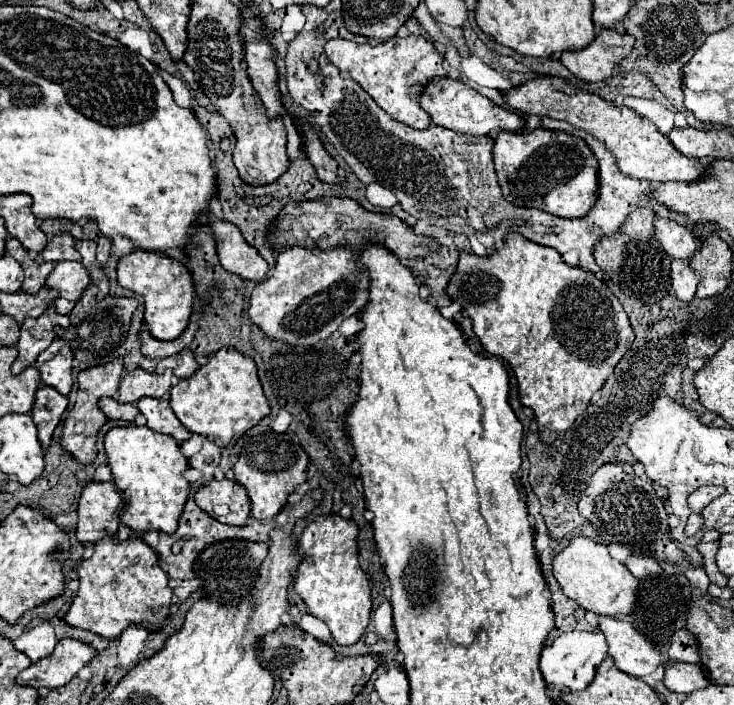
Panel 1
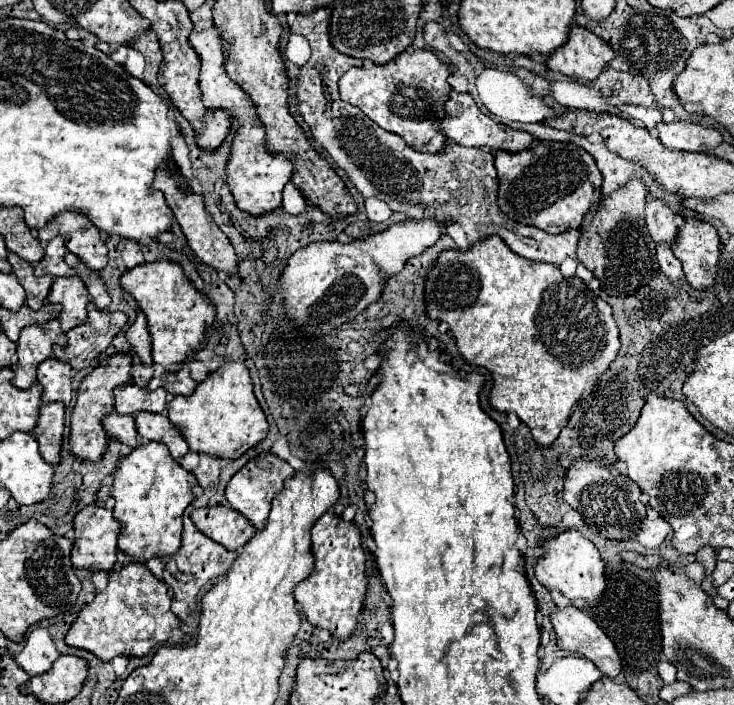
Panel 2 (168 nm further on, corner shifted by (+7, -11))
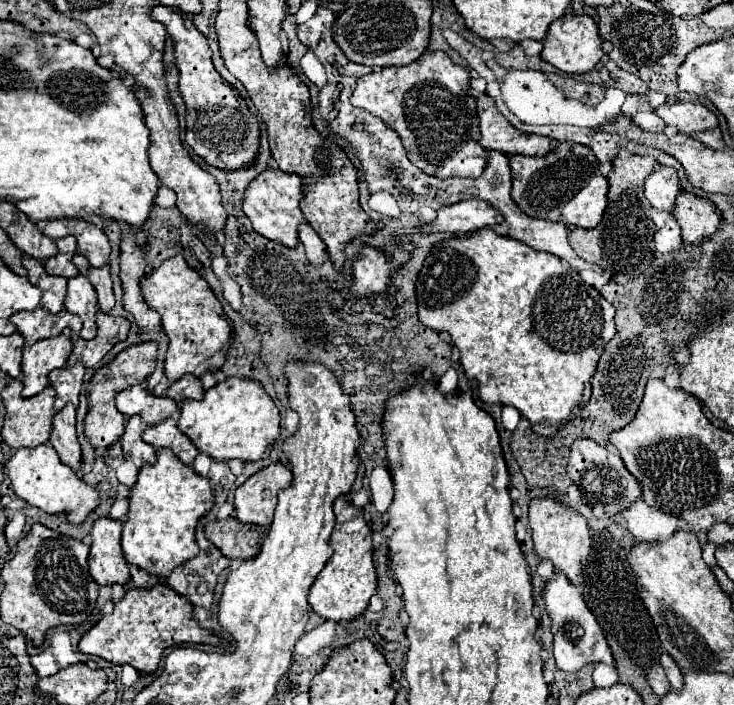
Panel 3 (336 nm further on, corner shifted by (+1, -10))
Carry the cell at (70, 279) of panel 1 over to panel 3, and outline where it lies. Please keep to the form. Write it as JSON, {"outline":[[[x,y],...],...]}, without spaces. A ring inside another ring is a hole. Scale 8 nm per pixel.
{"outline":[[[78,274],[68,280],[68,296],[64,302],[64,308],[70,314],[80,316],[84,328],[80,336],[84,340],[92,340],[96,336],[96,312],[98,312],[98,300],[94,286],[86,280],[86,276]]]}

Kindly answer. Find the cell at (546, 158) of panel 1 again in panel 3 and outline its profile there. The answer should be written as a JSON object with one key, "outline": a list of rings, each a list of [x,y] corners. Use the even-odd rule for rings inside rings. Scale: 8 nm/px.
{"outline":[[[562,142],[546,156],[510,156],[512,198],[532,218],[560,222],[564,226],[598,226],[608,204],[608,180],[600,172],[600,162],[588,146]]]}

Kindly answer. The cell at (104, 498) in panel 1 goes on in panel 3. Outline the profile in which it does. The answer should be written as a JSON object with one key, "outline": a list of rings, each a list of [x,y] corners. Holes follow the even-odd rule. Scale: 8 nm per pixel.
{"outline":[[[100,518],[92,528],[92,546],[90,546],[90,574],[92,578],[104,584],[122,584],[126,586],[130,580],[128,562],[122,554],[122,522],[112,518]]]}

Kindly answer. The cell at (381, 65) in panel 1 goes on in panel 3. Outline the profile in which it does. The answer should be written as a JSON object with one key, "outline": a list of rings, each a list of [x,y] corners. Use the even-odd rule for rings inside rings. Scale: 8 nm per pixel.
{"outline":[[[424,52],[418,60],[408,66],[398,68],[382,68],[378,72],[370,72],[358,78],[356,90],[350,98],[352,106],[364,108],[376,116],[380,116],[392,130],[398,132],[410,162],[418,166],[422,172],[438,178],[480,178],[482,170],[486,168],[486,158],[490,152],[482,148],[478,142],[478,116],[476,116],[476,102],[468,102],[470,90],[470,74],[466,68],[454,64],[446,52]]]}

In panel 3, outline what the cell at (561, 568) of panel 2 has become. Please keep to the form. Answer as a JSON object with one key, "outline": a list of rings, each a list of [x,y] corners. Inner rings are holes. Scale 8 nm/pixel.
{"outline":[[[534,498],[530,500],[530,528],[532,528],[532,540],[534,540],[534,548],[536,554],[540,558],[548,558],[552,560],[554,568],[564,572],[568,576],[570,582],[582,582],[582,572],[584,572],[584,564],[588,562],[588,554],[592,550],[592,536],[590,536],[590,528],[586,524],[586,518],[574,510],[564,506],[558,500],[552,498]]]}

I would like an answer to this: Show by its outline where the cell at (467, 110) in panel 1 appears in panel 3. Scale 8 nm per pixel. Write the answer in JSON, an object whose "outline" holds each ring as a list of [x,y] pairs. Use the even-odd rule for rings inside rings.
{"outline":[[[488,94],[478,96],[478,118],[482,132],[482,146],[486,150],[498,150],[504,154],[524,154],[524,156],[546,156],[552,148],[548,136],[524,134],[514,128],[496,108],[494,98]]]}

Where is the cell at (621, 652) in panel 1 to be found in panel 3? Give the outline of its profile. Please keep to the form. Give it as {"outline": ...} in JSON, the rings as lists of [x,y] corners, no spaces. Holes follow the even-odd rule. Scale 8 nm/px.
{"outline":[[[554,572],[554,576],[544,582],[542,600],[544,600],[546,612],[552,620],[554,658],[556,658],[556,664],[560,670],[576,672],[590,662],[606,662],[606,664],[614,662],[612,650],[606,644],[606,638],[602,634],[602,628],[598,626],[594,614],[586,606],[580,590],[562,572]]]}

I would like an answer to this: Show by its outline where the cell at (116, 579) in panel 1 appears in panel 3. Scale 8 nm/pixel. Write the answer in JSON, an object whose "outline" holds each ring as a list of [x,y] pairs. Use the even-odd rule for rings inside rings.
{"outline":[[[156,584],[150,590],[128,590],[114,606],[114,612],[104,616],[92,630],[88,630],[78,648],[84,654],[100,656],[112,664],[130,664],[142,674],[154,674],[160,666],[162,652],[178,644],[210,644],[220,646],[222,638],[210,634],[194,620],[194,606],[188,598],[176,594],[166,584]]]}

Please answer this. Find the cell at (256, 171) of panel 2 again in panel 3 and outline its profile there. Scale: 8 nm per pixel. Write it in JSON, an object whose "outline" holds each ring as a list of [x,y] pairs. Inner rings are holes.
{"outline":[[[268,168],[254,182],[250,182],[242,206],[256,234],[268,240],[276,240],[288,248],[294,248],[298,246],[298,226],[304,220],[304,214],[300,210],[300,200],[302,200],[302,178],[298,178],[296,174],[286,174],[282,170]]]}

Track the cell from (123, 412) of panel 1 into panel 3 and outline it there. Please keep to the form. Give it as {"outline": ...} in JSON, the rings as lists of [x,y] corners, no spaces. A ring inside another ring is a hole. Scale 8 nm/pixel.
{"outline":[[[132,416],[126,420],[126,430],[122,434],[122,454],[126,460],[132,460],[136,468],[156,462],[156,448],[142,440],[144,430],[144,422],[138,416]]]}

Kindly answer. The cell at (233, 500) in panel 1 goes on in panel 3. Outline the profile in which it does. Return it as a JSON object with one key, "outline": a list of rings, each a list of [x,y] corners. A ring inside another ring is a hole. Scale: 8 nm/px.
{"outline":[[[236,518],[216,520],[206,526],[206,538],[226,556],[250,560],[258,554],[268,528],[256,524],[242,524]]]}

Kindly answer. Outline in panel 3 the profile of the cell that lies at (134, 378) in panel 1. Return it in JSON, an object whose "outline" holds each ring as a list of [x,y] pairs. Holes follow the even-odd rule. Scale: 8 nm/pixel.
{"outline":[[[130,386],[122,390],[116,398],[116,406],[124,416],[140,416],[146,426],[156,426],[158,422],[170,418],[178,408],[170,398],[158,398],[144,386]]]}

